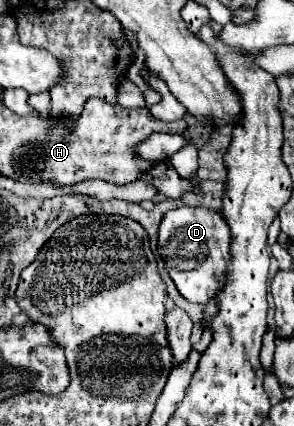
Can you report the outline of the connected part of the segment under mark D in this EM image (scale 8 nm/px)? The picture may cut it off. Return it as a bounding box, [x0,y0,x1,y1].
[158,207,230,303]

